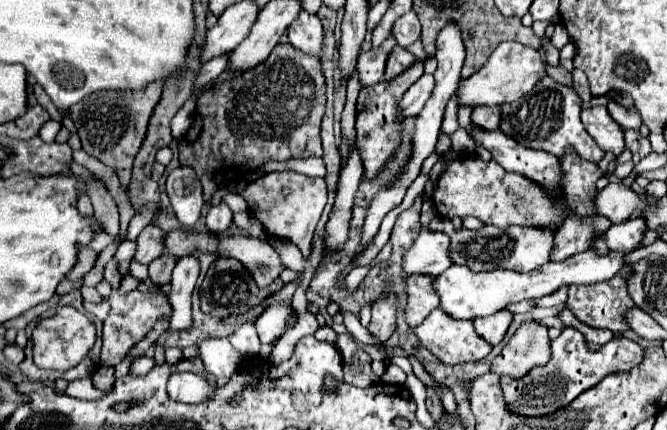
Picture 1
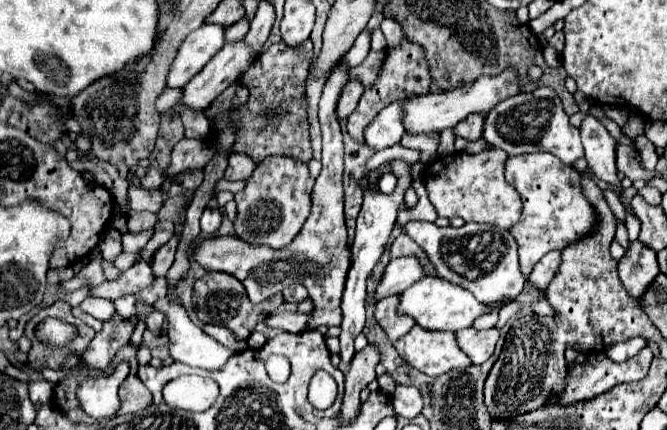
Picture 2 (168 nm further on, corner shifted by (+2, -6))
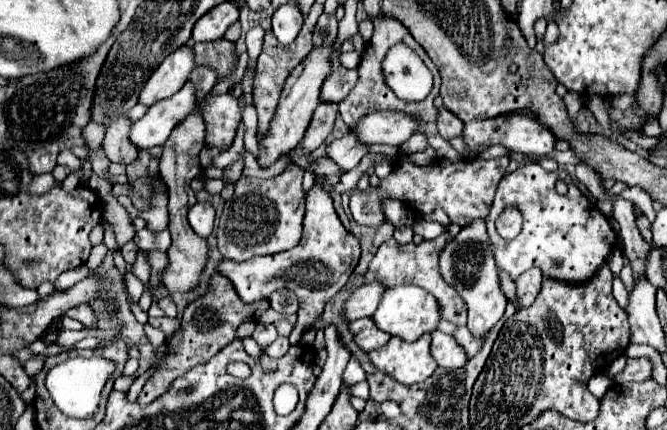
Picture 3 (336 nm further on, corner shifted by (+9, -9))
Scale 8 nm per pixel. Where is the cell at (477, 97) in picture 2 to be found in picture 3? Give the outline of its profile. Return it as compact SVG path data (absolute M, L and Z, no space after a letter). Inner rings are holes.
M374 111L360 119L352 129L362 143L398 143L398 147L410 139L418 129L418 119L414 115L404 115L402 111Z

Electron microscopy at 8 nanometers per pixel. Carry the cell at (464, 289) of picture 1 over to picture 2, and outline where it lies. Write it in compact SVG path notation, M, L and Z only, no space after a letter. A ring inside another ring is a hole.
M425 276L407 290L403 290L397 306L397 314L411 316L415 324L421 326L423 330L447 330L447 332L469 328L477 316L487 312L499 312L499 306L489 310L483 304L479 304L475 296L469 294L465 288L455 288L455 284L449 284L447 280L433 276Z

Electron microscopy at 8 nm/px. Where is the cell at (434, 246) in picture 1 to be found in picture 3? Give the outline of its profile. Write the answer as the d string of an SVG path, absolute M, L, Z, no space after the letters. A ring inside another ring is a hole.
M366 283L360 289L356 289L344 307L346 319L354 321L360 317L370 317L376 311L384 291L386 287L382 287L380 283Z

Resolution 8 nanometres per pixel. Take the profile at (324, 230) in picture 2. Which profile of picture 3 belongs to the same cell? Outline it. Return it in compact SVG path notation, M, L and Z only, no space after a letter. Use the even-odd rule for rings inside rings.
M314 183L314 187L306 193L306 217L304 217L304 233L300 243L276 255L256 255L246 263L234 263L230 259L222 259L216 267L220 275L230 279L244 303L254 303L258 299L268 299L270 293L278 289L290 289L300 299L302 309L302 323L298 329L290 333L290 345L296 345L306 327L312 327L324 313L324 305L344 287L348 277L352 275L354 267L360 259L360 243L354 235L350 235L344 225L340 223L330 193L324 189L322 183Z

